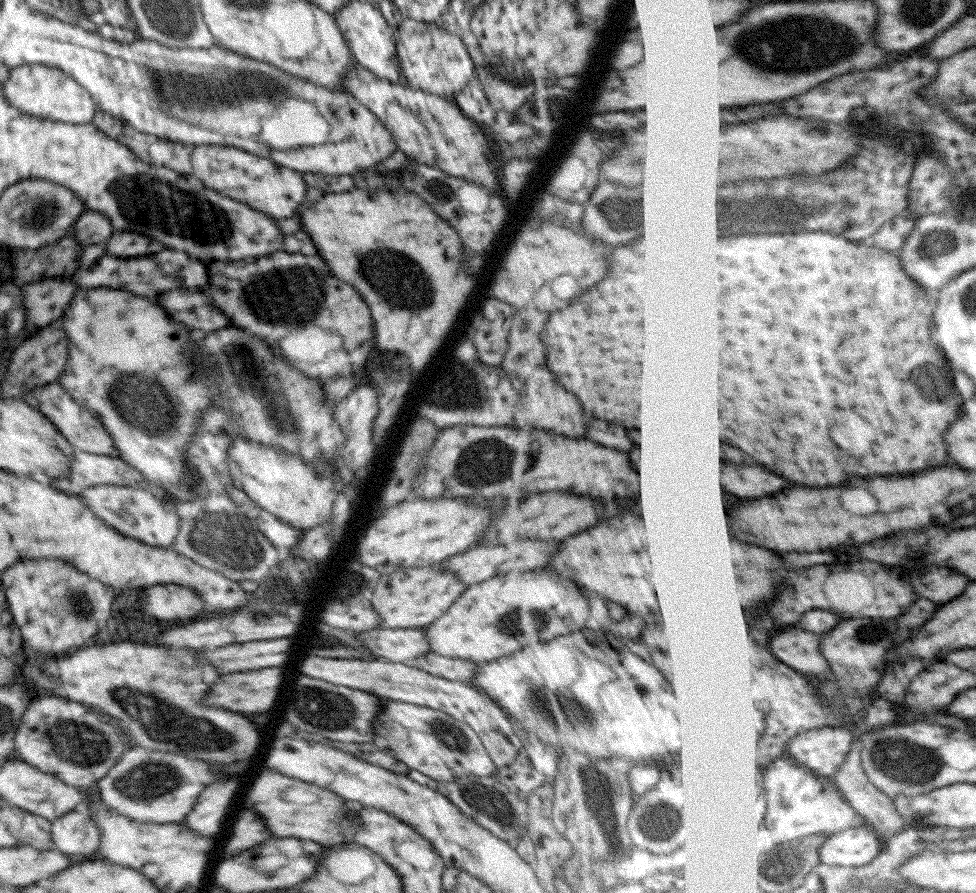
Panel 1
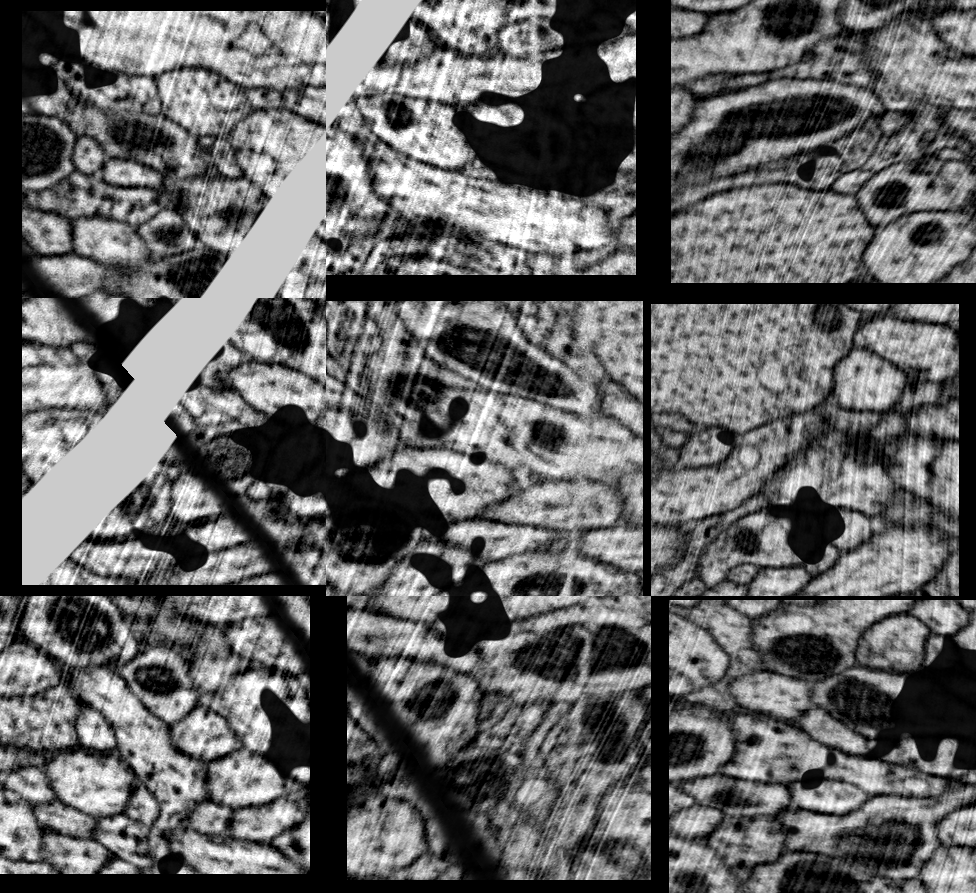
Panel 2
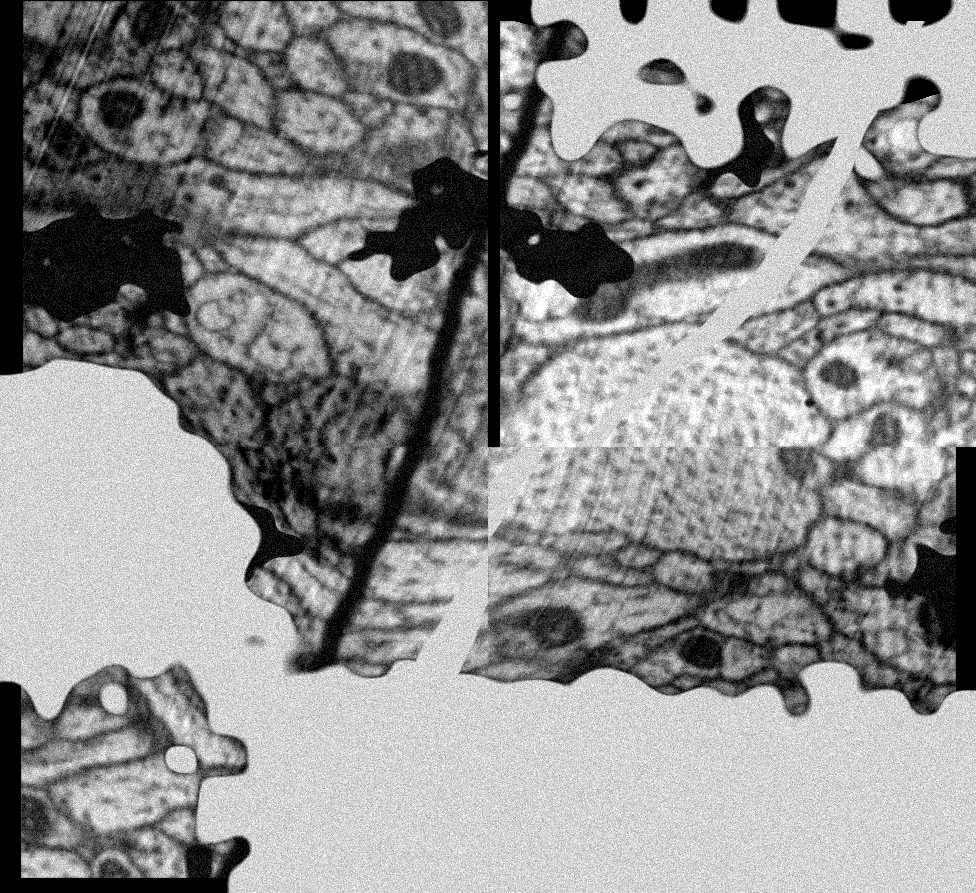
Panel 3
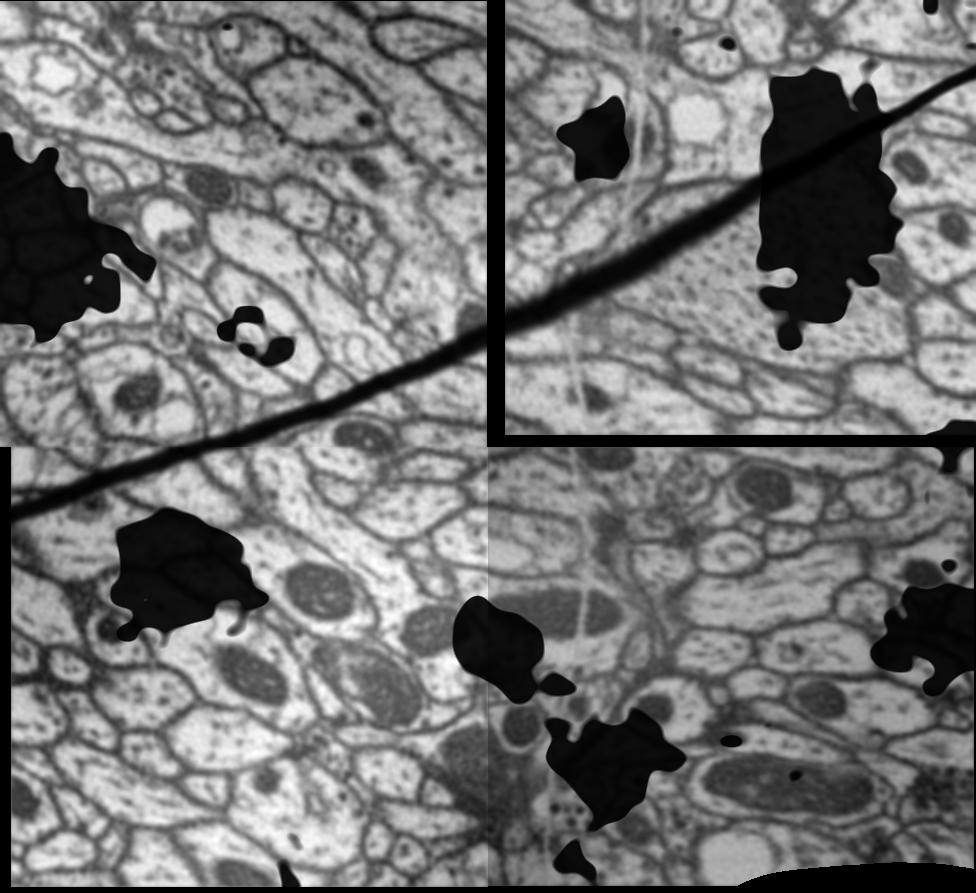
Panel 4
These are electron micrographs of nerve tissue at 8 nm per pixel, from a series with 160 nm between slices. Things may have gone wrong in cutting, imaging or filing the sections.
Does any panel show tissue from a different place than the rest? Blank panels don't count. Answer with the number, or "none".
none

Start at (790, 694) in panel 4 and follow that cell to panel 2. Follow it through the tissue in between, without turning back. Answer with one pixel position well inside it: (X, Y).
(943, 757)

